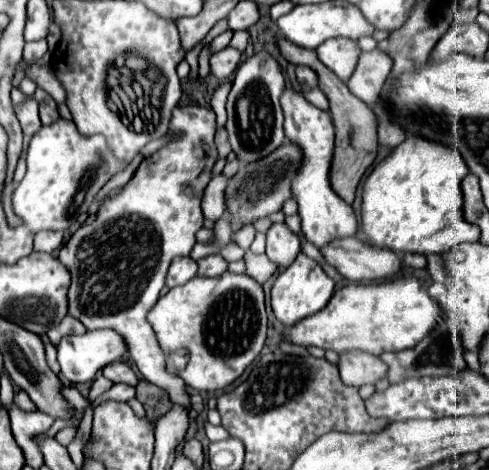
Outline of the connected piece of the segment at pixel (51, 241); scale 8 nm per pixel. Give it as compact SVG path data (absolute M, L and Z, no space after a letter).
M44 230L38 232L34 238L34 250L36 252L48 252L52 254L54 250L58 250L62 244L62 232L60 230Z

